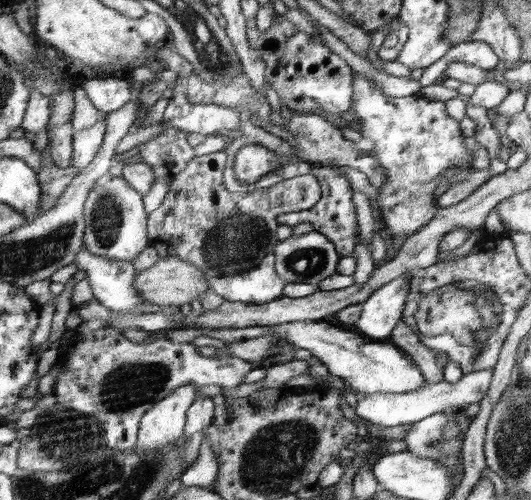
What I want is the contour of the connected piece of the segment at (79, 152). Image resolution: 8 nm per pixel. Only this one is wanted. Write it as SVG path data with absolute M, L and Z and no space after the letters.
M103 114L103 118L95 121L91 127L81 129L73 134L70 167L75 173L87 167L98 154L105 135L105 121L107 121L107 114Z

